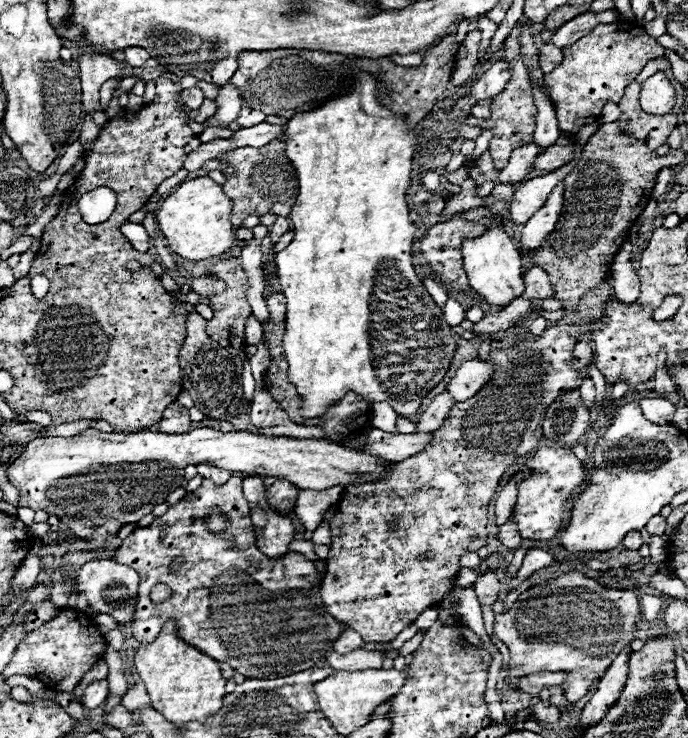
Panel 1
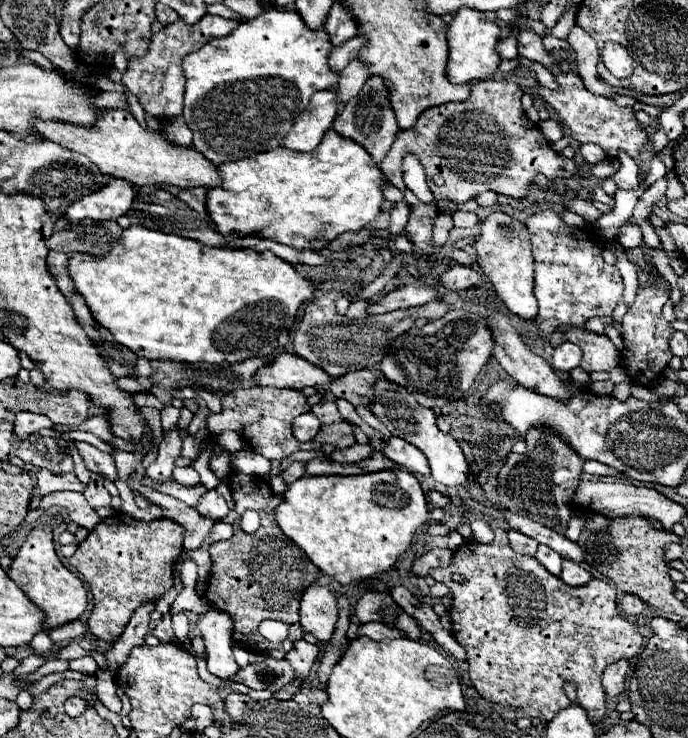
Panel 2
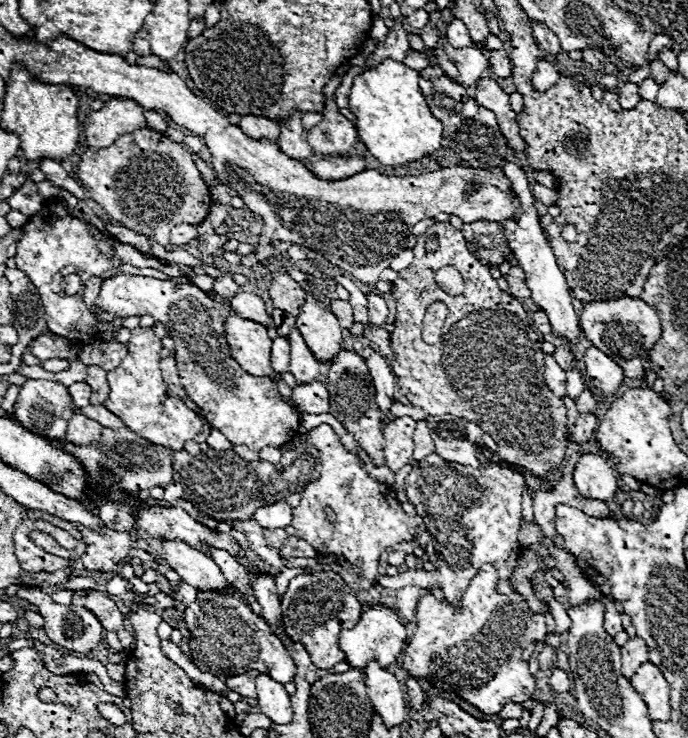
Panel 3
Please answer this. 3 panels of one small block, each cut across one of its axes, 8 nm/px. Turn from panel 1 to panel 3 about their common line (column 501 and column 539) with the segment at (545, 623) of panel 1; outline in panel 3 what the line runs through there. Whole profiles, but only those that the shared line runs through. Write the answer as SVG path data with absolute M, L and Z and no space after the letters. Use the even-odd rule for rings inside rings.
M482 566L480 572L470 582L468 590L462 598L462 610L456 612L450 604L438 602L432 594L426 594L418 602L416 610L416 632L402 654L402 668L416 680L428 680L432 688L442 688L446 692L454 692L464 702L478 708L482 714L498 714L504 704L516 702L522 704L534 696L536 678L528 670L528 662L524 662L522 648L528 642L538 642L546 636L546 618L544 614L530 614L524 598L520 594L498 594L498 572L492 566Z

